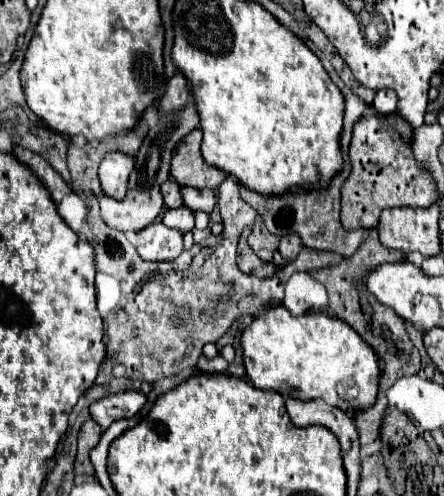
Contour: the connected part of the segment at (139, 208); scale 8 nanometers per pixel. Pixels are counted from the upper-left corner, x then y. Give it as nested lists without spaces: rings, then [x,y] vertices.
[[[190,101],[184,109],[180,109],[180,113],[168,113],[168,115],[158,117],[158,125],[148,129],[148,133],[140,145],[140,151],[136,155],[136,167],[130,175],[126,199],[116,201],[116,199],[110,199],[108,195],[100,197],[100,213],[102,213],[102,219],[110,227],[114,227],[122,233],[128,233],[128,231],[140,231],[146,225],[154,223],[154,219],[160,215],[162,205],[164,205],[162,195],[160,195],[160,185],[170,177],[172,149],[176,149],[176,145],[184,139],[184,135],[194,131],[198,125],[200,125],[200,119],[198,119],[194,101]]]

